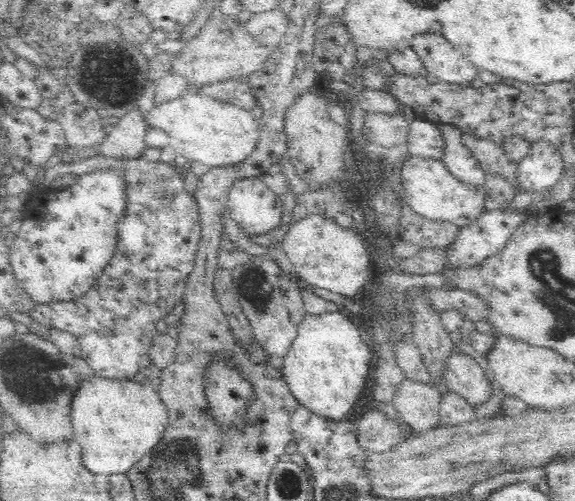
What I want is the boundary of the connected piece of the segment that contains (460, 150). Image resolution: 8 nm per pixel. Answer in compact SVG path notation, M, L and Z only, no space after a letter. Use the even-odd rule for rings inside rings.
M451 123L437 125L444 140L441 159L449 172L464 183L484 184L486 172L483 172L473 150L463 142L463 129Z

